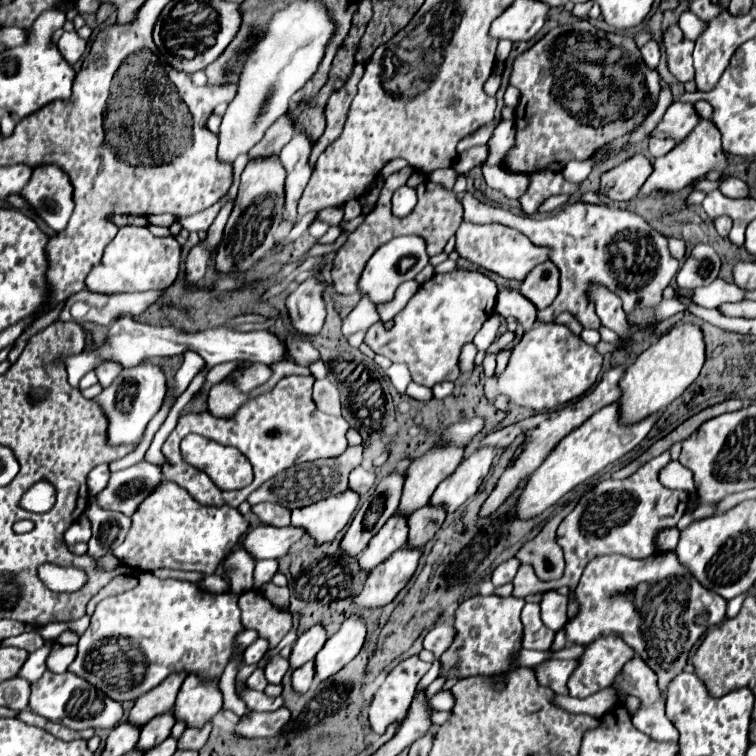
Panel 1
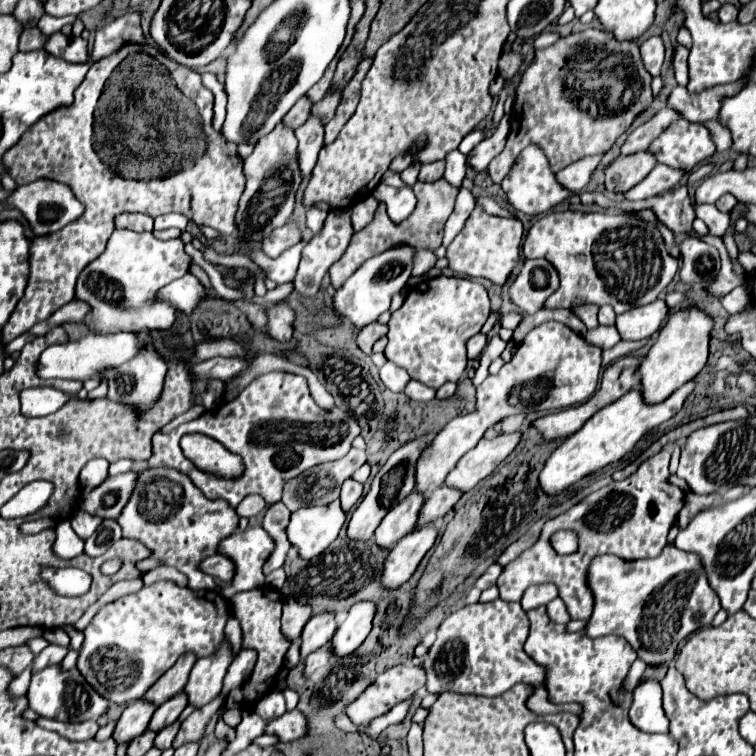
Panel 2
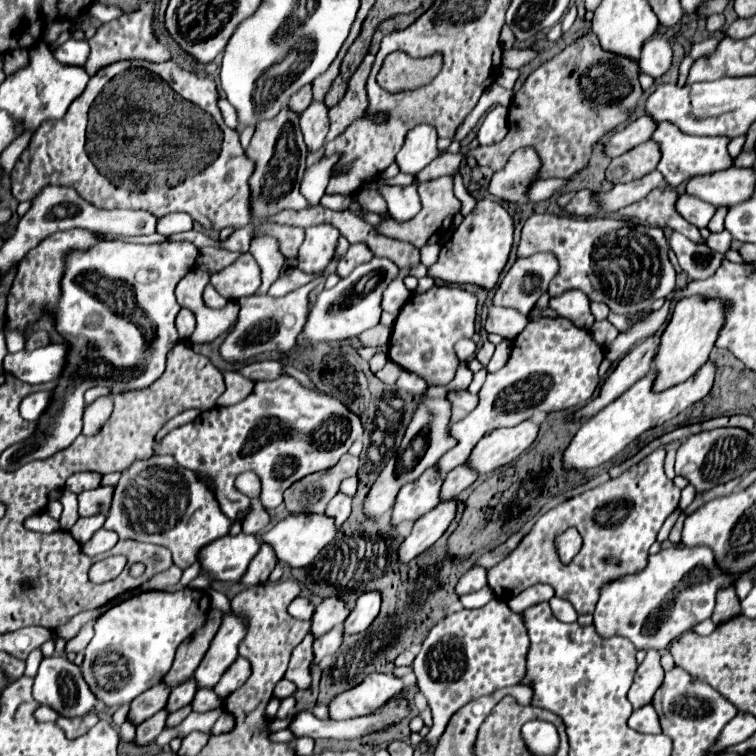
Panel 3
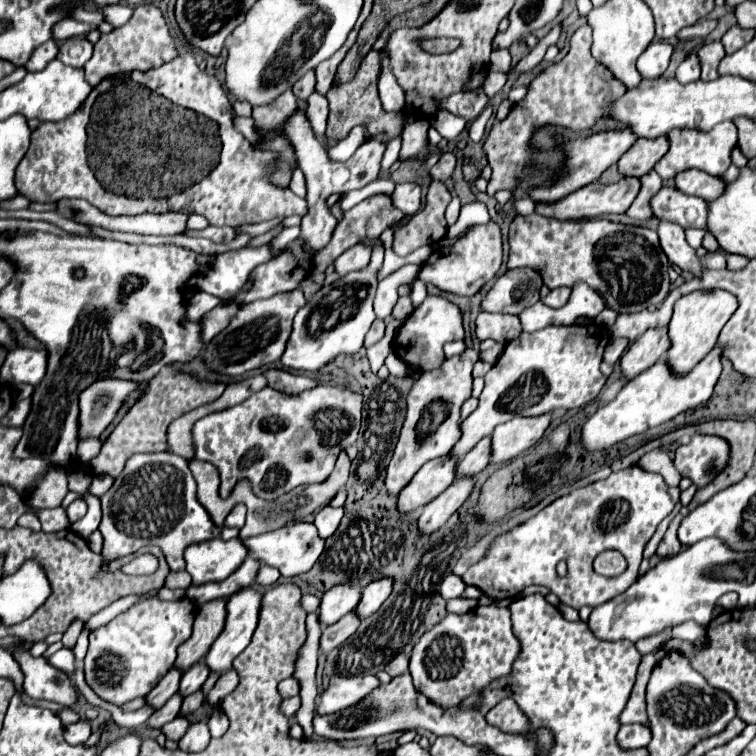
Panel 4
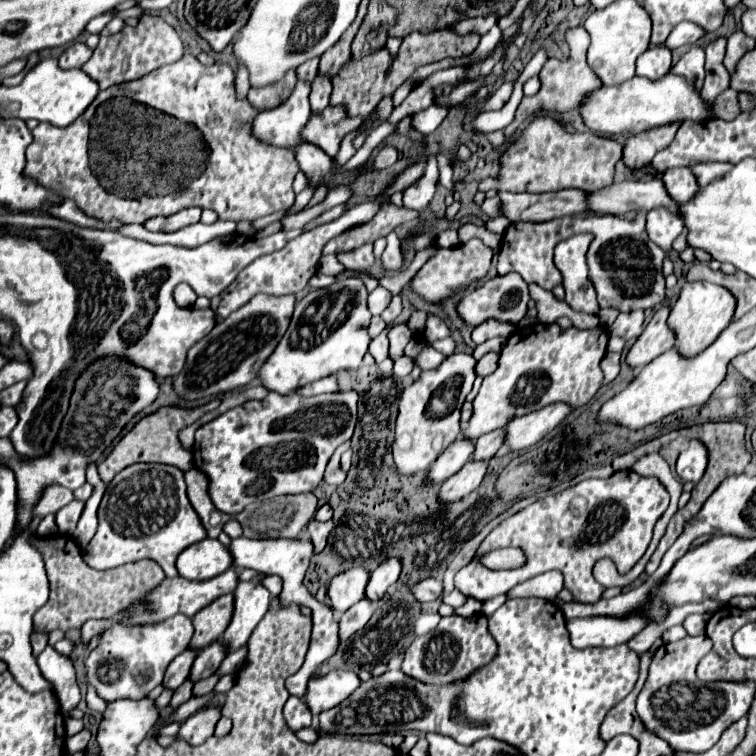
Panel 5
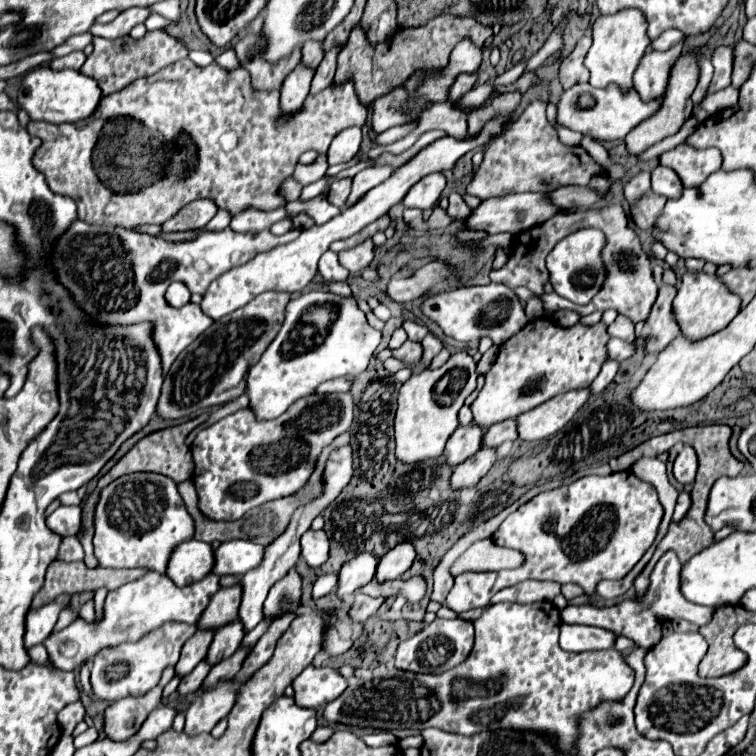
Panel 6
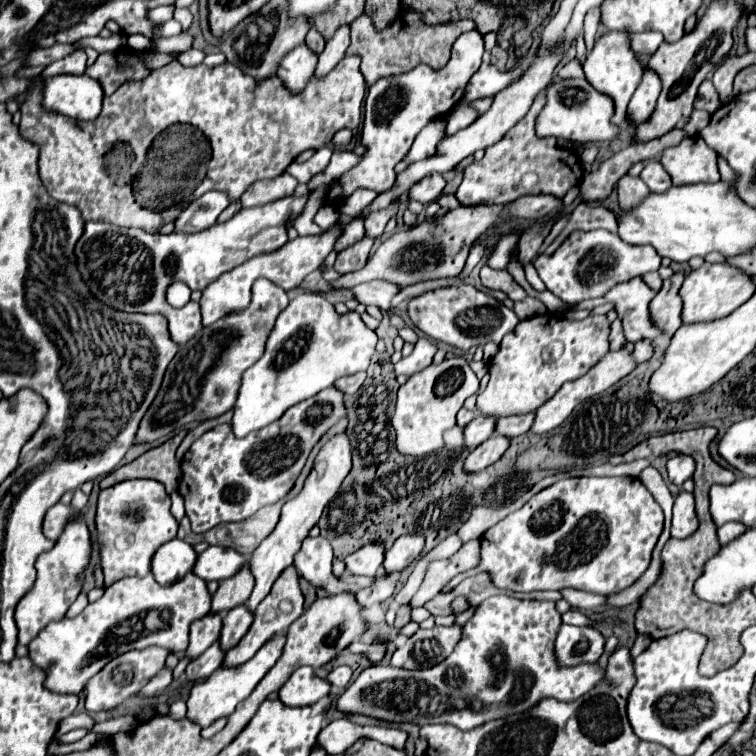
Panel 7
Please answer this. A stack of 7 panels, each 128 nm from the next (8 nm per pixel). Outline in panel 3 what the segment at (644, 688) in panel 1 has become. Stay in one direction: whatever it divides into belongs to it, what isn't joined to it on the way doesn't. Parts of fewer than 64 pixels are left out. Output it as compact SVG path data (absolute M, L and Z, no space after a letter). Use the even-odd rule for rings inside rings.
M652 702L644 704L644 708L638 708L632 712L628 726L634 728L636 732L644 732L644 734L660 734L660 720L656 720L656 710L652 708Z

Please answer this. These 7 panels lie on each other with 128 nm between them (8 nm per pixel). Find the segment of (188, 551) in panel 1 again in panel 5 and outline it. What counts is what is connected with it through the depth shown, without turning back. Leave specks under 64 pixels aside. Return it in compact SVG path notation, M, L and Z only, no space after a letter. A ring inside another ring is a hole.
M138 462L116 474L100 502L98 520L98 532L82 550L86 564L96 570L152 558L164 568L168 578L176 578L178 554L190 544L206 538L206 528L188 500L184 472L170 464Z

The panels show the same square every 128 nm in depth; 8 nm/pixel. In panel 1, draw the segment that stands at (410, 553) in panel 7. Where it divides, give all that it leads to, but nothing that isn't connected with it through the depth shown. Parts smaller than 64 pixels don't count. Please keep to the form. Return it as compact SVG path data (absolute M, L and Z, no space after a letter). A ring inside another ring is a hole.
M350 616L316 654L316 680L324 682L332 678L336 672L340 672L360 652L364 638L366 638L364 622L358 616Z

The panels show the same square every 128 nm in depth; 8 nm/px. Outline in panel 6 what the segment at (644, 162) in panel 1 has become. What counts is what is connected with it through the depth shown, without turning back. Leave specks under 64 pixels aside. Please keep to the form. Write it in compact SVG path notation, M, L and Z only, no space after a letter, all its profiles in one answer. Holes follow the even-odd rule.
M690 52L682 58L676 60L676 64L672 66L672 74L670 74L670 80L668 80L668 88L666 88L666 94L664 94L664 106L660 112L656 112L656 116L644 120L644 124L636 126L628 136L626 136L626 148L632 156L640 156L644 150L648 150L650 146L654 146L656 142L676 134L680 130L680 126L688 120L688 116L692 114L692 100L690 100L690 94L692 90L696 88L696 80L698 80L698 64L696 64L696 54Z

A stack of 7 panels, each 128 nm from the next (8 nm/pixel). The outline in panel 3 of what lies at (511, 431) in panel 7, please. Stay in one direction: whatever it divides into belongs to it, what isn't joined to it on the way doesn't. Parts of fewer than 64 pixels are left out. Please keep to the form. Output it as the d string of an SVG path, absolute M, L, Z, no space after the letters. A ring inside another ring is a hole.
M466 466L454 468L454 470L444 478L444 484L442 484L442 490L440 490L440 498L442 498L442 500L454 500L454 498L458 498L476 478L478 478L476 472L472 472L472 470L466 468Z

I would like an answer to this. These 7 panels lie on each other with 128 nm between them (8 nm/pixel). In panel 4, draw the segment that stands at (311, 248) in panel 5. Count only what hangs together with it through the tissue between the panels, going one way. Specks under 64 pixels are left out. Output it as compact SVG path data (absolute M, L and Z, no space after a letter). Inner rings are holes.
M300 240L290 242L274 260L256 268L244 302L270 298L298 288L298 282L308 274L308 268L312 268L310 256L300 248Z

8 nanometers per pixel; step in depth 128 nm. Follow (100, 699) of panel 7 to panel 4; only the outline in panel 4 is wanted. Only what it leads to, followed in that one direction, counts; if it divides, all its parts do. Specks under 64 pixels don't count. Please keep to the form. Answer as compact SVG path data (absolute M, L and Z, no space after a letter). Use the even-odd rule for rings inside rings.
M148 598L116 616L104 628L90 632L90 646L84 658L88 686L96 696L116 706L138 696L146 696L158 684L160 676L172 668L176 648L192 634L194 616L196 604L188 604L184 598L172 602Z

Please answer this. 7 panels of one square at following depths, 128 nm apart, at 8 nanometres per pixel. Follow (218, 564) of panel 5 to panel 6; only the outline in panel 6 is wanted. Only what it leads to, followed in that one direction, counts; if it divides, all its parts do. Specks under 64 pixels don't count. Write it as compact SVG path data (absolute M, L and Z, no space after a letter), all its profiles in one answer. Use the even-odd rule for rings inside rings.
M200 540L182 542L172 552L172 560L168 562L168 576L178 586L192 584L212 572L214 564L214 548Z

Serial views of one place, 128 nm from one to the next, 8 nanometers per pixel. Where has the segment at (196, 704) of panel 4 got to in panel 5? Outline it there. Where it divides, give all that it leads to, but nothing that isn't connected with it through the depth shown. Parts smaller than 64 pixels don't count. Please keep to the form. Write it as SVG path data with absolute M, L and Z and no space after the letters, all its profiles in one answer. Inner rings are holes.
M218 676L204 678L204 680L200 680L200 682L194 684L192 694L194 694L194 696L204 696L204 694L208 694L208 692L212 692L212 688L216 686L216 682L218 682Z

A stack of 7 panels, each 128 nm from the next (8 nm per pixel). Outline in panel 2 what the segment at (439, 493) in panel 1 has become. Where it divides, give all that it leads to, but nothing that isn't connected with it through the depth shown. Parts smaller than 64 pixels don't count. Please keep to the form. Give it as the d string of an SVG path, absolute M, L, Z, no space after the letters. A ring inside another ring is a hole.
M520 432L498 434L492 440L480 440L448 474L446 482L450 488L460 488L462 494L470 492L480 480L484 480L518 444Z

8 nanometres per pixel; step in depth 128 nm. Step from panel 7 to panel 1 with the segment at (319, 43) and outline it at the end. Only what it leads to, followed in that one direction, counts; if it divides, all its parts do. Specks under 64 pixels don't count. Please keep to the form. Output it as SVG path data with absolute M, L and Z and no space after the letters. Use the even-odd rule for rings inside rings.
M280 116L280 120L276 120L276 124L268 128L268 132L264 134L264 140L260 140L260 144L256 144L252 152L248 152L248 158L256 160L260 156L278 156L284 144L288 144L292 136L294 136L294 126L290 118Z

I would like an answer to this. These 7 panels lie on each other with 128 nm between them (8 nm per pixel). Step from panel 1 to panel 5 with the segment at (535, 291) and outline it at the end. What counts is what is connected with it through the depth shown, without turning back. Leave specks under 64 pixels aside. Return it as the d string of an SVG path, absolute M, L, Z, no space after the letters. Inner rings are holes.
M510 272L506 276L492 278L486 284L482 284L480 288L476 288L472 294L466 294L458 304L458 312L470 326L476 326L488 318L498 318L504 322L518 324L528 312L528 302L530 302L528 284L524 282L524 278L520 274Z

